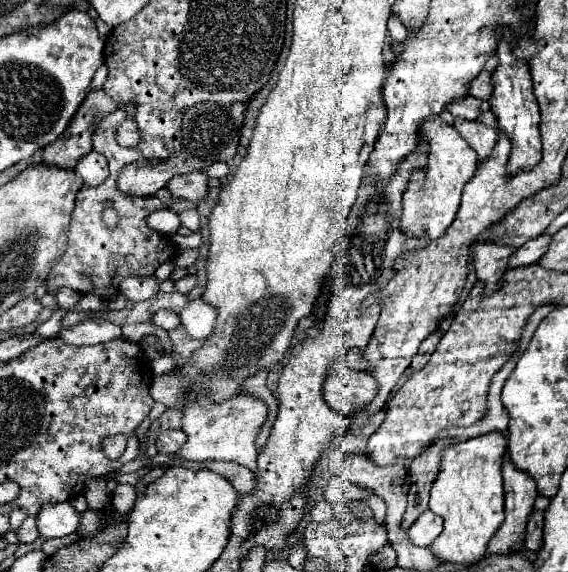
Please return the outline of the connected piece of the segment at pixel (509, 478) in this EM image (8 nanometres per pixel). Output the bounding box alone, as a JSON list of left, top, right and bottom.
[489,453,537,553]

